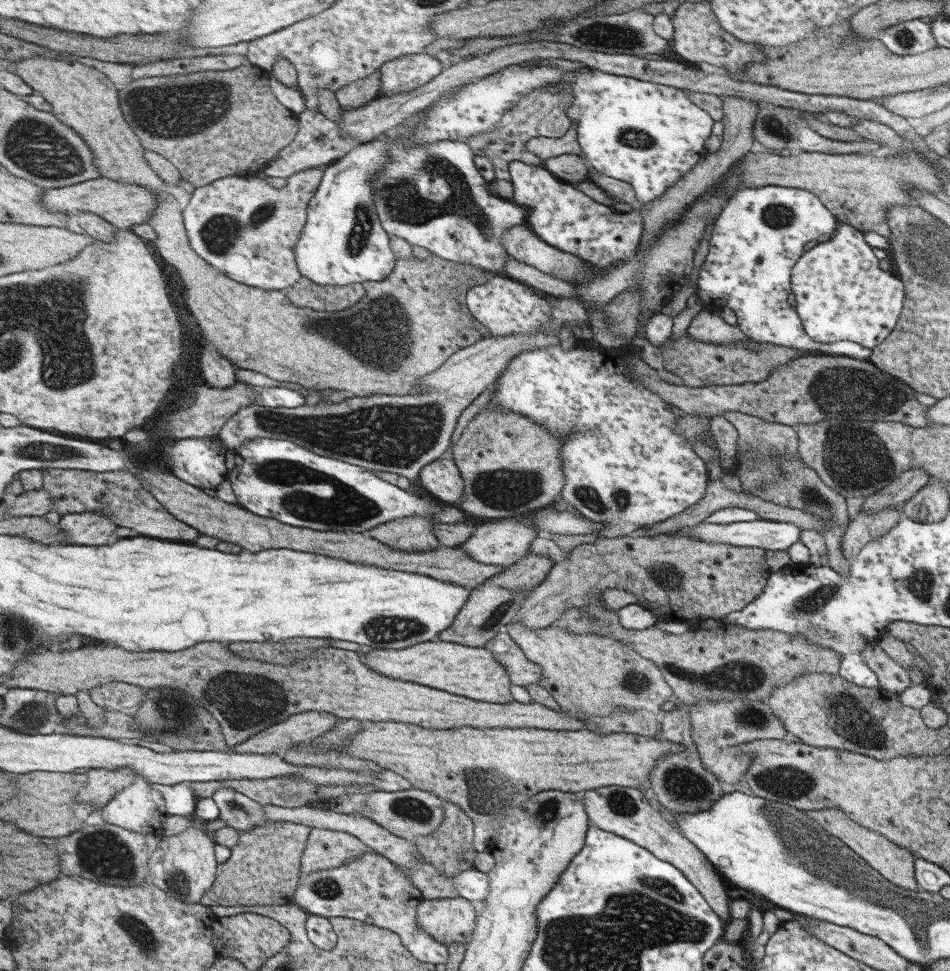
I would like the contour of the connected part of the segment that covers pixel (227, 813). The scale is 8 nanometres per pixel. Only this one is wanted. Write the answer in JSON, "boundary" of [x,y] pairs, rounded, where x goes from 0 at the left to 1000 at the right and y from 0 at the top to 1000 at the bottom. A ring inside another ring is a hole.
{"boundary":[[[231,812],[224,818],[224,824],[233,832],[233,844],[237,844],[239,851],[245,851],[249,855],[262,855],[283,844],[277,828],[256,816],[249,816],[247,812]]]}

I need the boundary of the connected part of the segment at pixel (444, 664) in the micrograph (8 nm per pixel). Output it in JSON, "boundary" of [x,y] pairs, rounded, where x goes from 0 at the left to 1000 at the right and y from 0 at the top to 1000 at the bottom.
{"boundary":[[[443,661],[435,667],[424,667],[424,669],[388,669],[382,676],[382,684],[403,696],[428,700],[435,704],[445,704],[477,717],[487,717],[511,725],[540,723],[538,700],[534,696],[532,684],[527,684],[519,676],[519,671],[515,671],[511,665],[496,667],[477,661]]]}

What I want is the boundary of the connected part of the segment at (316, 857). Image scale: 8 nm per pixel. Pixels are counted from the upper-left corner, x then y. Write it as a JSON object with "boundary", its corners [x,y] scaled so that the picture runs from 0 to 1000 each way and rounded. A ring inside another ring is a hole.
{"boundary":[[[329,853],[321,882],[319,882],[319,900],[327,900],[340,894],[359,894],[369,884],[376,884],[384,871],[367,857]]]}

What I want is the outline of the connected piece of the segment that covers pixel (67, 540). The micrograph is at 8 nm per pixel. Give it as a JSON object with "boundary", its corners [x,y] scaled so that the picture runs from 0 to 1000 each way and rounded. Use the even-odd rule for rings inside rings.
{"boundary":[[[73,527],[64,531],[62,544],[66,546],[66,554],[60,560],[89,560],[89,562],[106,562],[119,554],[119,548],[125,540],[108,529],[81,529]]]}

